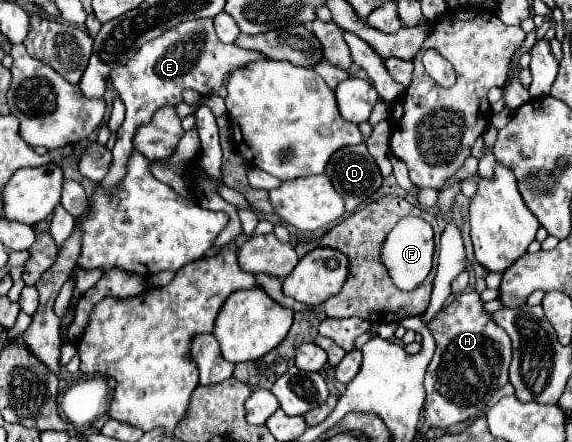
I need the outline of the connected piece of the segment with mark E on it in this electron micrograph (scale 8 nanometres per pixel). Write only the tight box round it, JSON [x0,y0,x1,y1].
[100,18,264,192]

